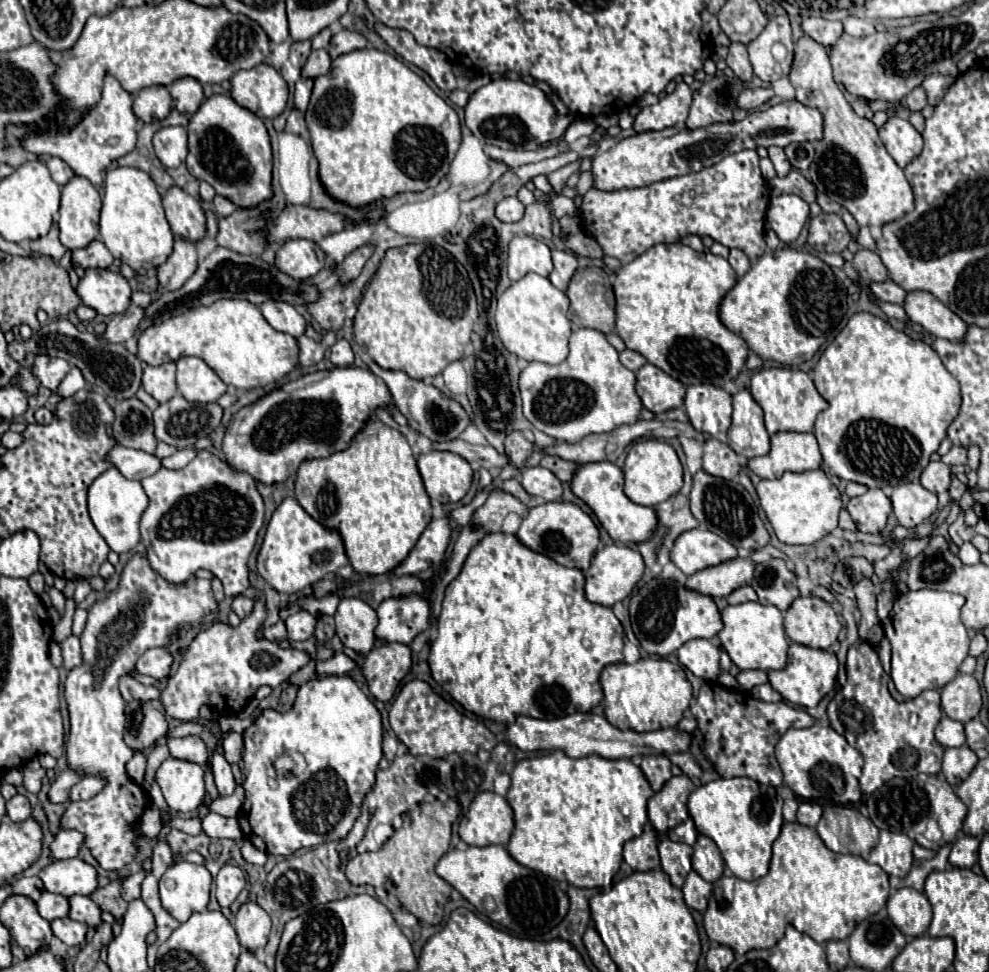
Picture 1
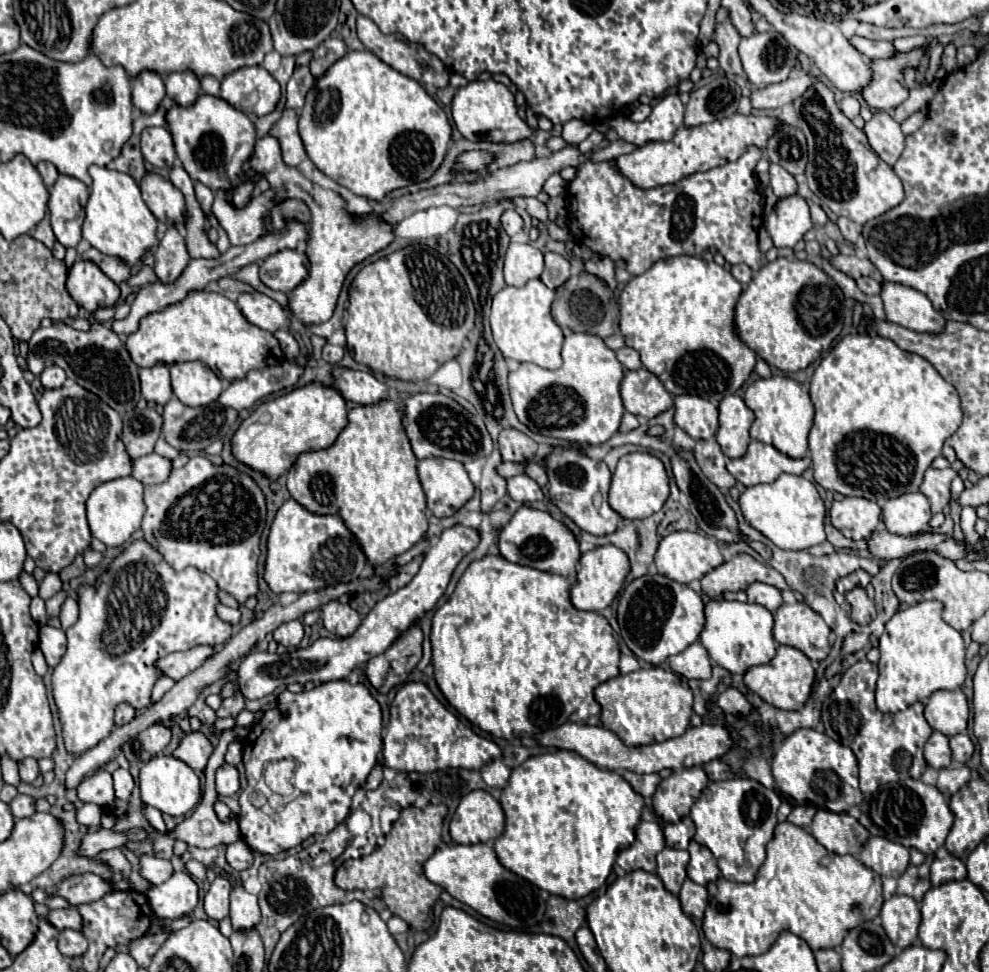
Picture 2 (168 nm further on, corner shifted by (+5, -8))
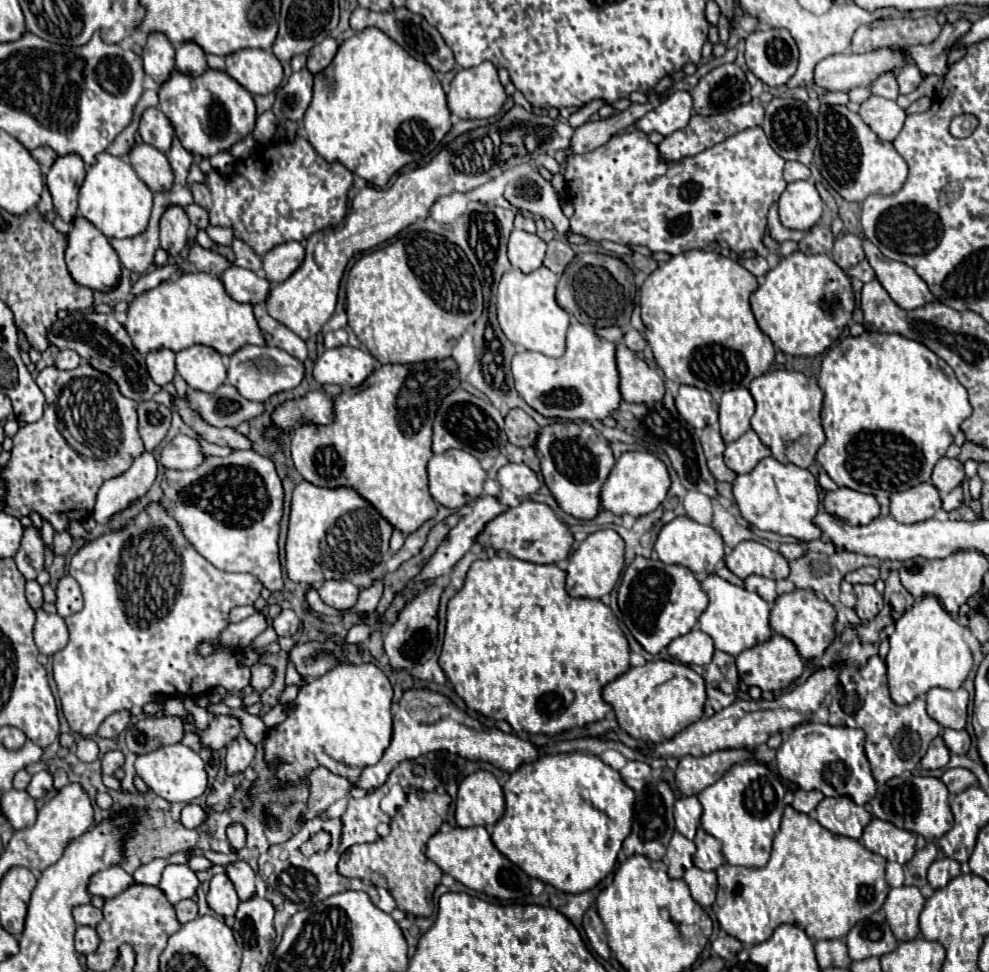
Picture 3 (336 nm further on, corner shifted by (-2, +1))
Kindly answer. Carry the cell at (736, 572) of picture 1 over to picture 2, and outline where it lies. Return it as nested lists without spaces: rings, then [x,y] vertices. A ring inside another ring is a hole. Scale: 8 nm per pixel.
[[[748,554],[734,556],[730,562],[720,564],[718,568],[714,568],[714,572],[708,572],[700,580],[702,592],[708,594],[710,598],[718,598],[722,592],[746,590],[752,582],[772,584],[780,590],[789,589],[786,580],[782,580],[782,576],[778,572],[774,572],[774,568],[760,564],[758,560],[754,560]]]

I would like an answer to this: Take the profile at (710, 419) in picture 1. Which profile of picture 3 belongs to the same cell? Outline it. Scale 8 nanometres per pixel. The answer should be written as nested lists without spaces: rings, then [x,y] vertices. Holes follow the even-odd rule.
[[[681,385],[675,397],[675,405],[679,415],[695,429],[703,429],[707,425],[717,423],[717,403],[713,401],[711,393],[703,389]]]

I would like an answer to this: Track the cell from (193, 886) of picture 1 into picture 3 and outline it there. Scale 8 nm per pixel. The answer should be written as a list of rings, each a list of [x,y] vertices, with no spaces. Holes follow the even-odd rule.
[[[167,865],[163,869],[159,889],[165,893],[169,903],[177,905],[179,901],[193,897],[197,887],[199,887],[199,879],[187,865]]]

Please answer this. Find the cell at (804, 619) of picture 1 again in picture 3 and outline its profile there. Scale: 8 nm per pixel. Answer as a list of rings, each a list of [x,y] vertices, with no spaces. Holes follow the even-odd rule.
[[[795,589],[795,591],[783,593],[775,599],[775,605],[769,615],[769,625],[775,633],[793,641],[803,659],[813,659],[813,657],[821,657],[825,653],[825,649],[831,645],[831,641],[835,639],[835,629],[833,629],[835,617],[837,615],[835,615],[835,609],[831,603],[817,599],[817,595],[813,591]]]

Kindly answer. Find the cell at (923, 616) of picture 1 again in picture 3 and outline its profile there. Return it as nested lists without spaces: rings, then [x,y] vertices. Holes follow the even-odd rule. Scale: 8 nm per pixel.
[[[923,597],[905,611],[905,615],[895,623],[895,633],[888,640],[891,649],[885,663],[889,693],[897,705],[907,705],[933,687],[955,691],[963,685],[973,667],[973,655],[965,641],[965,627],[941,607],[937,597]]]

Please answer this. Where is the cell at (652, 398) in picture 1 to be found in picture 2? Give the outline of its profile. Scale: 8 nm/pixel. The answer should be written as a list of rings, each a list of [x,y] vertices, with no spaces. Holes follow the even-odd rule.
[[[646,368],[624,372],[620,394],[626,412],[642,418],[656,418],[674,406],[674,398],[666,392],[664,384]]]

